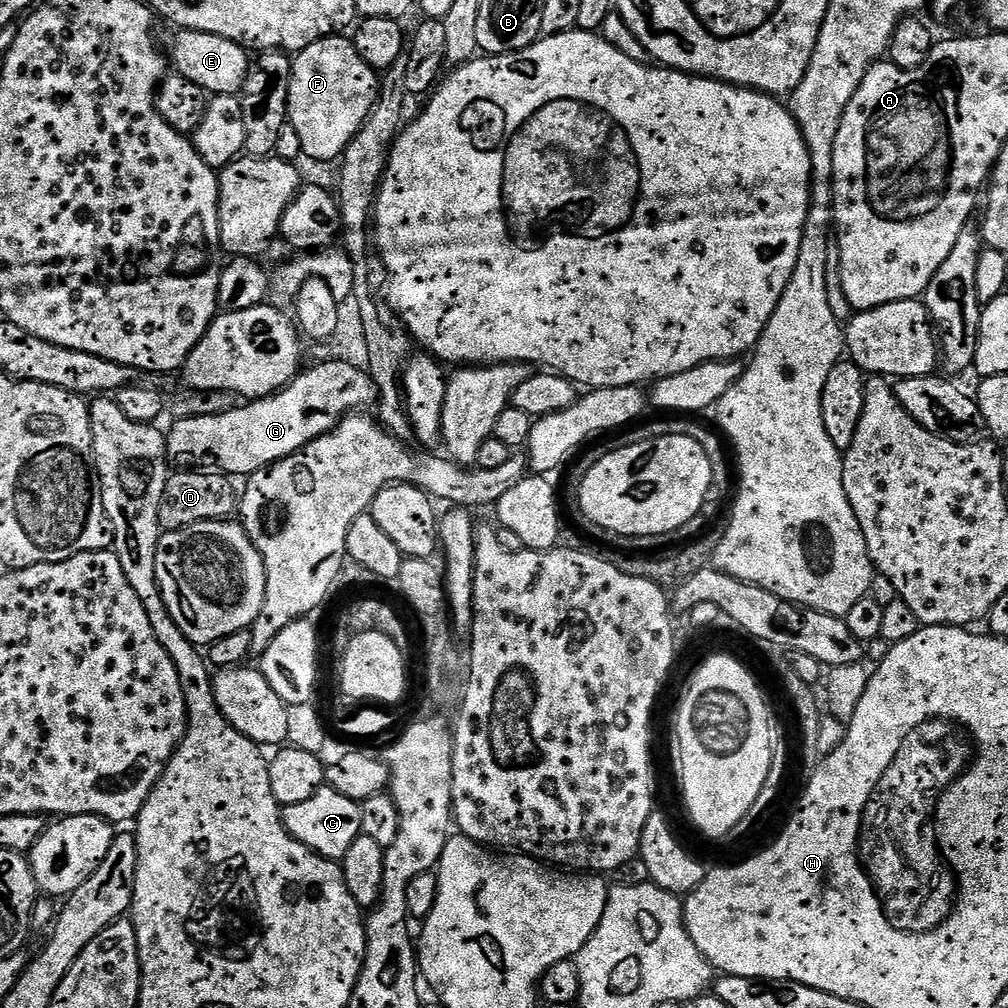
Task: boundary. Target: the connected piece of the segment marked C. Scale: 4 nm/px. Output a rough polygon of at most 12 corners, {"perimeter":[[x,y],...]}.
{"perimeter":[[327,786],[284,808],[284,828],[327,860],[364,832],[364,809]]}

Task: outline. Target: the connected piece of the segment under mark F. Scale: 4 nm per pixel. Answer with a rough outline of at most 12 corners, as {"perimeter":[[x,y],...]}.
{"perimeter":[[347,35],[295,53],[288,123],[339,161],[380,95]]}

